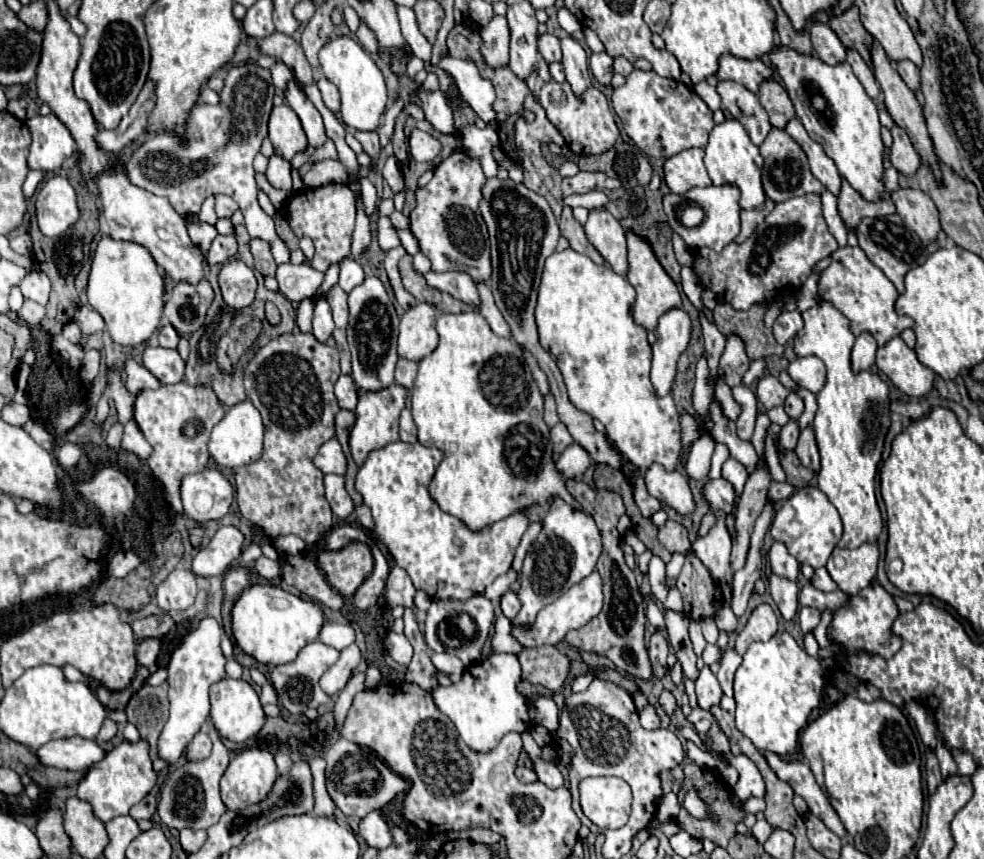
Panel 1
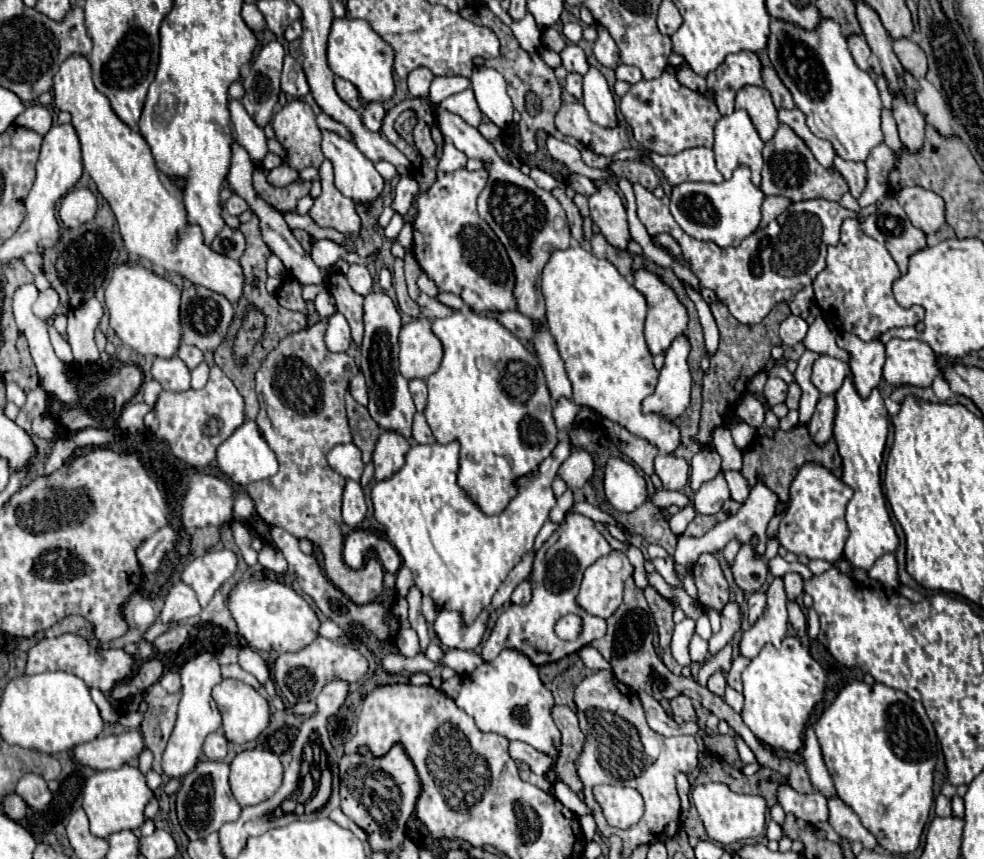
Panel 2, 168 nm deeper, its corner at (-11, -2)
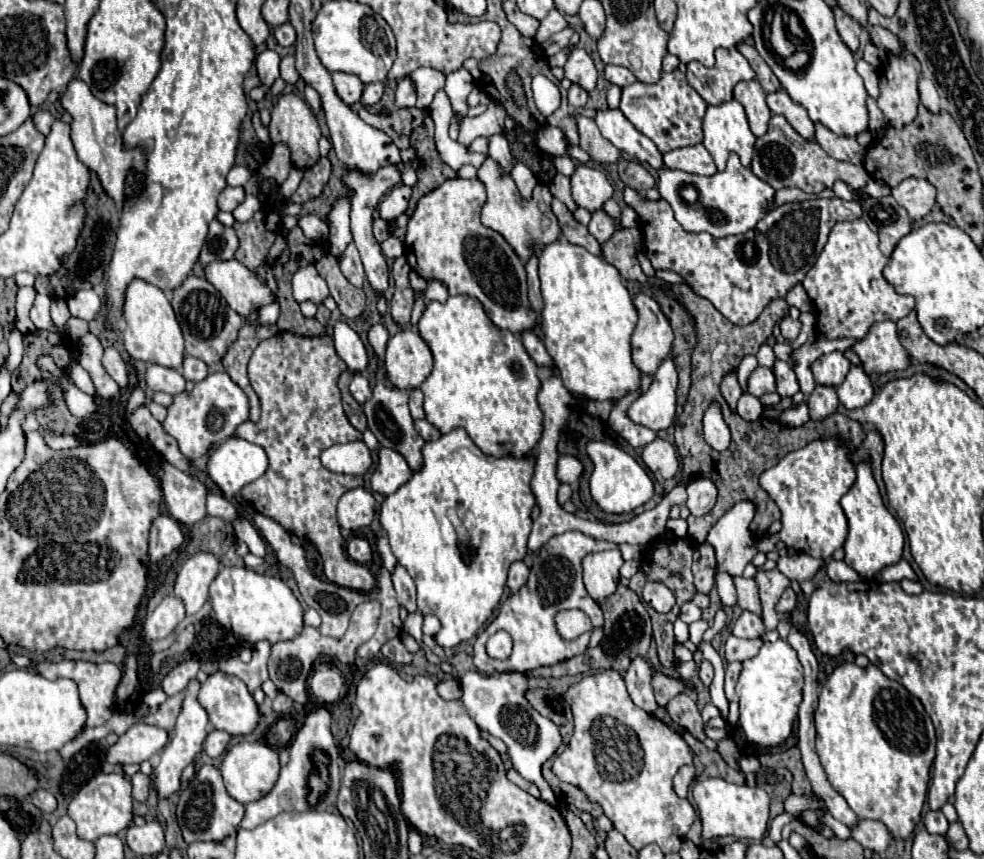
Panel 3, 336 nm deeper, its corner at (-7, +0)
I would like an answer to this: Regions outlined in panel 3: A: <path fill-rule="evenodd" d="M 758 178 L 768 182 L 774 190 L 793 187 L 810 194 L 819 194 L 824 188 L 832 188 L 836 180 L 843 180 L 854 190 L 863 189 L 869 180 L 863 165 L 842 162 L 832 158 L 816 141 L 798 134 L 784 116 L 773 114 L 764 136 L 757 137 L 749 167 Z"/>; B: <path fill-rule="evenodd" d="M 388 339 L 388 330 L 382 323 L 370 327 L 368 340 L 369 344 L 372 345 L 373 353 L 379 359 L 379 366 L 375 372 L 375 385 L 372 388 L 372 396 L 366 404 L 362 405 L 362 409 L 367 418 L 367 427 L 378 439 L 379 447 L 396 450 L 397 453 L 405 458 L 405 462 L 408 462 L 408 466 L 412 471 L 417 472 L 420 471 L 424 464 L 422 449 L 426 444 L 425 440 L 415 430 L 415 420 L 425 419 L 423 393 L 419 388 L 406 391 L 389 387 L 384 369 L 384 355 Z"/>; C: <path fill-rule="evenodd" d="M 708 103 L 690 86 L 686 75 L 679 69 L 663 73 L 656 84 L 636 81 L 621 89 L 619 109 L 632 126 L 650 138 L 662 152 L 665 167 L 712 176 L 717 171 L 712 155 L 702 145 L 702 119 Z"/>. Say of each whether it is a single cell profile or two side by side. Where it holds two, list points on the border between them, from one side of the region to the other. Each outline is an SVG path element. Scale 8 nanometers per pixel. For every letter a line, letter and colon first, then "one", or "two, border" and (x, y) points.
A: one
B: two, border (409, 391), (408, 408), (414, 421)
C: two, border (701, 143), (676, 147), (662, 154)

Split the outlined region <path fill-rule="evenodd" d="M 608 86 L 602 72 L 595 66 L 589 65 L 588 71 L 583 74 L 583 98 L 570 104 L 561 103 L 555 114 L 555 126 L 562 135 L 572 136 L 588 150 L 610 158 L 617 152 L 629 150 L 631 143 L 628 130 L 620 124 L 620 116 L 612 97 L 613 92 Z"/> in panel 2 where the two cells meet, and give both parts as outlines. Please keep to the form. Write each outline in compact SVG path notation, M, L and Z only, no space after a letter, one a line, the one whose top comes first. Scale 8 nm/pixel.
M589 65L588 71L583 74L582 104L592 122L605 127L616 125L620 116L614 104L613 92L608 87L604 75L595 66Z
M579 100L570 104L561 103L555 114L555 124L562 135L572 136L588 150L607 158L631 148L628 130L620 124L620 121L611 127L592 122L588 111Z

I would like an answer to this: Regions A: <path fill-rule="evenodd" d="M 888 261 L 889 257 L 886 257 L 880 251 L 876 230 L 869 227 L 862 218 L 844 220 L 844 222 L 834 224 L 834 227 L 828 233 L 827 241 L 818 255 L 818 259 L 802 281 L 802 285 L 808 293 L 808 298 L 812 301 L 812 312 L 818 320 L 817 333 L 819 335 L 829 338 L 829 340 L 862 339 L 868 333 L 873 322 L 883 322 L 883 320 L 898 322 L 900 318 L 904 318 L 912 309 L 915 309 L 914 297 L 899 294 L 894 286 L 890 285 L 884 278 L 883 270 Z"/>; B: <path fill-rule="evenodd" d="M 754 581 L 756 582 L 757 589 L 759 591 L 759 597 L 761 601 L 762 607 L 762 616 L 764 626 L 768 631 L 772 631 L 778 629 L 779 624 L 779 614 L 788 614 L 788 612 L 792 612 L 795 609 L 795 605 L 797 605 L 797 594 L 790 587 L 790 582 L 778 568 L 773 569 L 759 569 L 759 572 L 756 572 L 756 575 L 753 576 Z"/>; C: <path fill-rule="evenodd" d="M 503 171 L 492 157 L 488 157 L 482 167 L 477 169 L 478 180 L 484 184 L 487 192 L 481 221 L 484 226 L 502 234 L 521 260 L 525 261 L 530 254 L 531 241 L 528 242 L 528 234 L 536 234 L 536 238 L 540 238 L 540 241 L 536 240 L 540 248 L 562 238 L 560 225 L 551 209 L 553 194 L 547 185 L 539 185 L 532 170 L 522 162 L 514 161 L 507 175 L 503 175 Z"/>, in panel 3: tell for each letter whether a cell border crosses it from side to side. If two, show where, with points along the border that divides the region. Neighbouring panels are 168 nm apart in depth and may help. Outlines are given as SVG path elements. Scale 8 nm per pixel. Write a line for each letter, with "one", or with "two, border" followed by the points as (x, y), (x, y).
A: one
B: two, border (789, 587), (779, 596), (775, 603), (774, 609), (777, 612)
C: two, border (508, 173), (517, 187), (517, 192), (524, 199), (530, 199), (532, 190), (538, 185)

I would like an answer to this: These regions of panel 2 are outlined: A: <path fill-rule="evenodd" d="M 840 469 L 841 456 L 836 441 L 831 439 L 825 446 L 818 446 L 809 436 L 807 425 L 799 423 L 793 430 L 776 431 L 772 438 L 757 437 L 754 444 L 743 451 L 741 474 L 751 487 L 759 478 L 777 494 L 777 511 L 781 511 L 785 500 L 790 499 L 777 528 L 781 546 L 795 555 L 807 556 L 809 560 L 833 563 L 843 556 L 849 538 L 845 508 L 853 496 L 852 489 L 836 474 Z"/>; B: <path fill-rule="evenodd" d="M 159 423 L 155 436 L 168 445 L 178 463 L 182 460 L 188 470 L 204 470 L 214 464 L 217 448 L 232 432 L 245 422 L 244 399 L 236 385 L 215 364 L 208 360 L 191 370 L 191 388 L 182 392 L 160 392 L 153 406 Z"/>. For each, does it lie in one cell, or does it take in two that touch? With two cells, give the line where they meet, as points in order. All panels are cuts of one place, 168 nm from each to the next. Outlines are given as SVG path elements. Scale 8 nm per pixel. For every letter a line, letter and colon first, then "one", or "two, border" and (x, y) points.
A: two, border (835, 473), (817, 463), (806, 462), (797, 471), (789, 486), (789, 498)
B: two, border (210, 364), (204, 385), (197, 389), (191, 388)

